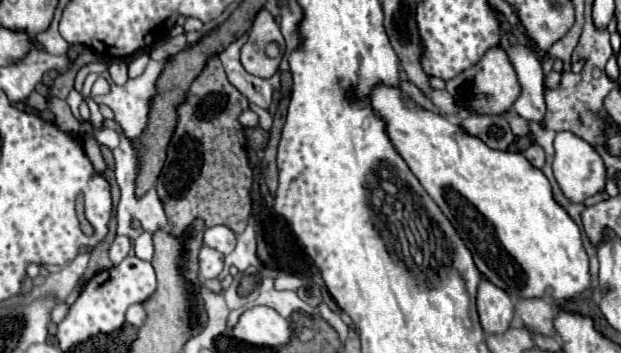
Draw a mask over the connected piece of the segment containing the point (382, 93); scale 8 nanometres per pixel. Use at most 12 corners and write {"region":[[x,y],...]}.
{"region":[[372,87],[394,149],[512,299],[590,285],[522,153]]}

